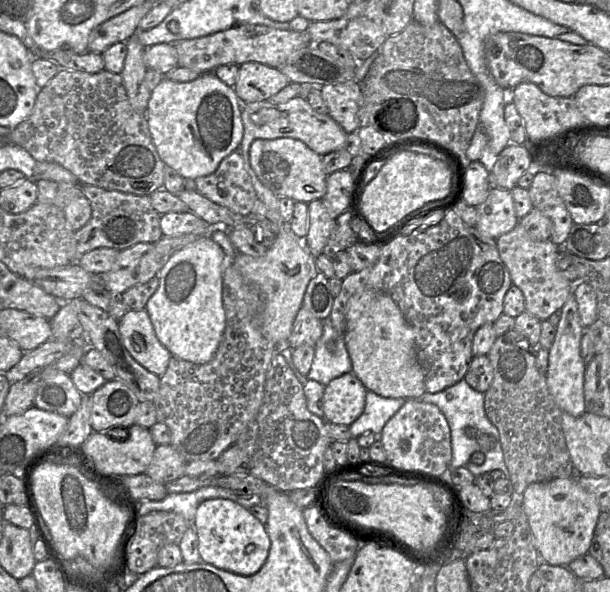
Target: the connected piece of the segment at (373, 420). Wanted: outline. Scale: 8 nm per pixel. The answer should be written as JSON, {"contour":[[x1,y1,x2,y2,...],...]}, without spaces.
{"contour":[[368,390,363,413,349,426,352,438,367,432,380,435,385,424,406,400,405,398,385,398]]}

